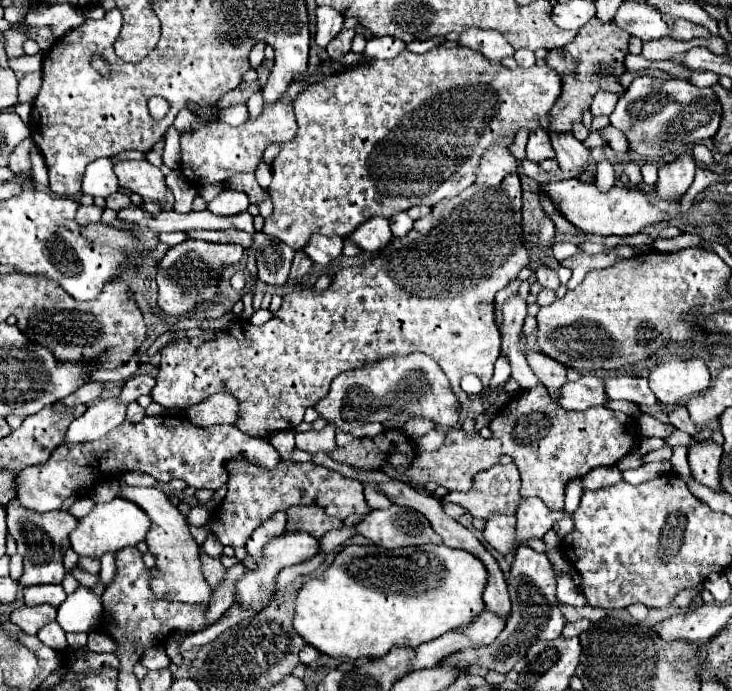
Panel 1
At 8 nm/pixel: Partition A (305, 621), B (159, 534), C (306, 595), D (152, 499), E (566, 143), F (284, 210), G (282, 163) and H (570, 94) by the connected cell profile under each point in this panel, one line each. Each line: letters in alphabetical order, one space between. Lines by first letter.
A C
B D
E
F G
H

